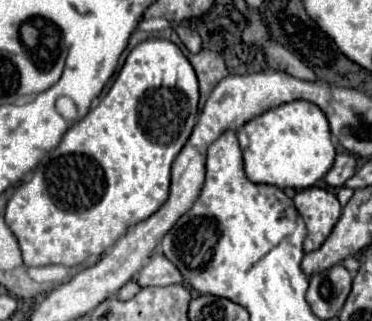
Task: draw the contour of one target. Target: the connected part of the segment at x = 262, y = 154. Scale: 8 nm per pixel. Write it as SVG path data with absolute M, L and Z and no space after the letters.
M290 101L250 119L238 129L238 139L244 153L246 177L252 183L266 183L280 189L306 189L316 185L336 157L328 121L310 101Z

